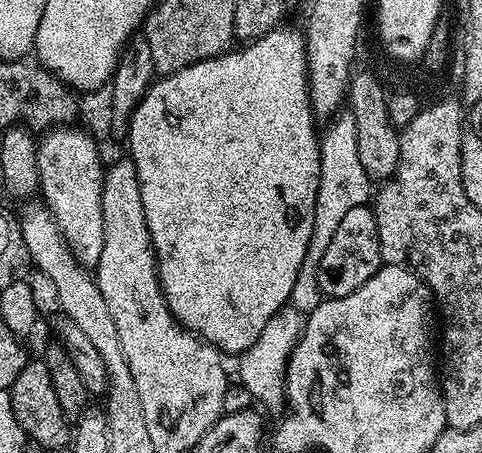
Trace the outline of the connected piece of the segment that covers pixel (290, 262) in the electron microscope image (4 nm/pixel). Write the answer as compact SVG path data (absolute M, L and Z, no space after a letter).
M280 24L256 42L241 45L241 50L232 48L217 58L202 60L190 68L182 68L173 74L157 77L132 113L126 135L129 150L127 153L138 172L142 208L146 212L146 224L152 248L156 252L156 271L160 274L160 287L166 304L181 326L199 334L205 342L209 342L225 355L247 355L254 340L262 336L262 328L266 328L270 316L274 316L274 312L278 312L283 306L289 305L294 280L298 280L300 265L310 244L310 232L314 228L314 204L320 183L318 130L316 134L318 119L313 114L308 99L308 48L305 31L286 25Z

